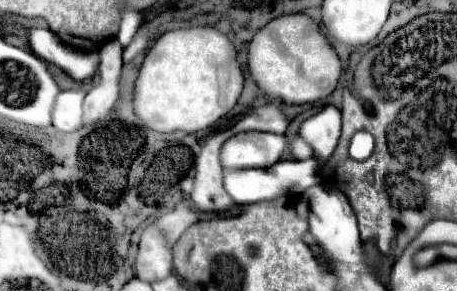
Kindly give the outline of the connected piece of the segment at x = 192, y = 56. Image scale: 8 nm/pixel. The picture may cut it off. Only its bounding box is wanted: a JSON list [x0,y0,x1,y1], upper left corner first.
[135,26,243,132]

